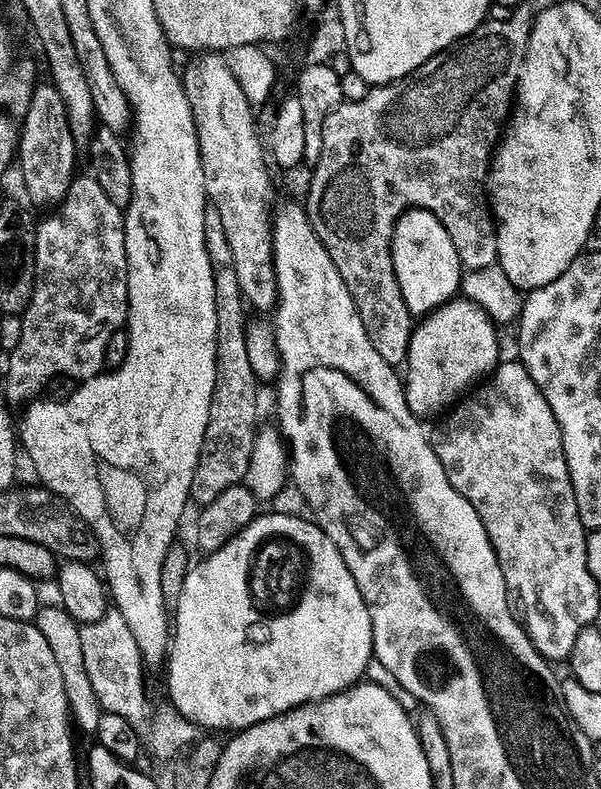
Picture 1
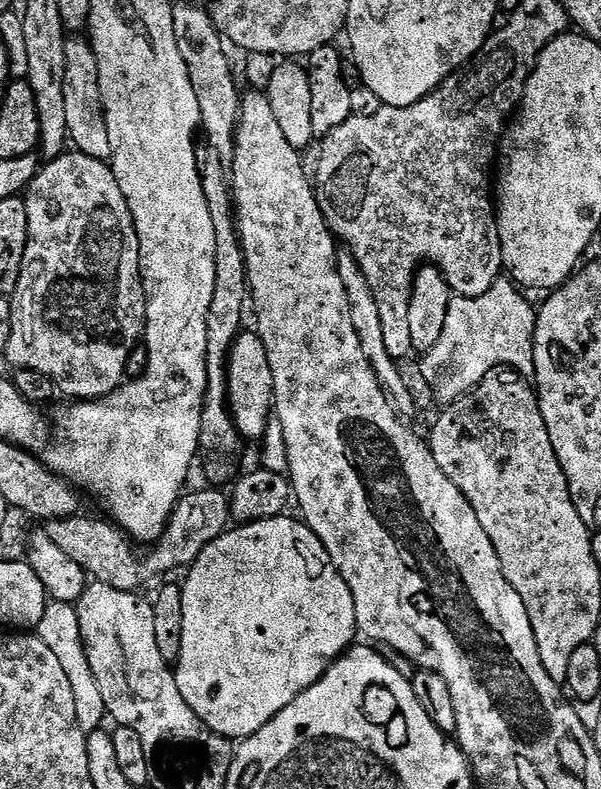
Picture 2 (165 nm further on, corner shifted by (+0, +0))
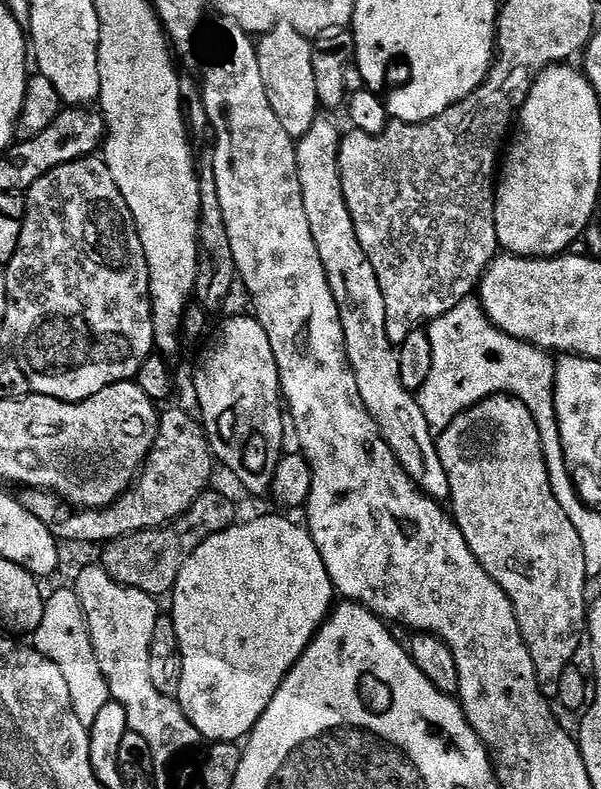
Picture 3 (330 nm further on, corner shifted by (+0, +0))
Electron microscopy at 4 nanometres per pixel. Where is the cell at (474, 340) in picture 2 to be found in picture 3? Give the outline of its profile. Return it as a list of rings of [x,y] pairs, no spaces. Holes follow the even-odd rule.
[[[472,298],[454,306],[454,310],[450,310],[445,316],[439,316],[438,319],[431,321],[431,328],[433,369],[430,370],[428,380],[419,389],[418,399],[420,409],[426,414],[428,425],[433,430],[448,428],[450,422],[454,422],[454,418],[458,418],[475,404],[489,400],[491,396],[507,394],[521,400],[532,411],[532,416],[540,427],[541,436],[560,432],[556,421],[556,360],[549,353],[497,328],[488,319],[483,307]]]

